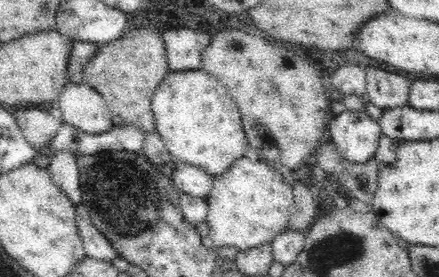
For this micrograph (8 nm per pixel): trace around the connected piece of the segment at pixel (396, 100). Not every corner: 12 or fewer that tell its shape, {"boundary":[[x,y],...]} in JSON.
{"boundary":[[366,68],[369,101],[383,110],[409,105],[412,80]]}

